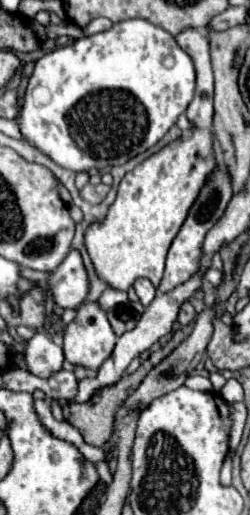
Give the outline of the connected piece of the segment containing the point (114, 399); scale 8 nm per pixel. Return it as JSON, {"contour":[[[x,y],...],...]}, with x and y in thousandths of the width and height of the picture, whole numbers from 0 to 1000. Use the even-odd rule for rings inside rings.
{"contour":[[[728,641],[696,645],[696,652],[680,656],[680,664],[672,664],[664,672],[648,672],[632,683],[600,687],[600,695],[576,699],[568,711],[560,711],[536,726],[496,730],[480,742],[464,742],[464,750],[432,750],[432,757],[400,757],[400,765],[384,765],[384,773],[368,773],[368,781],[344,781],[344,784],[272,781],[272,784],[256,784],[256,788],[248,788],[256,812],[328,843],[328,850],[336,850],[352,862],[368,862],[368,866],[416,866],[416,862],[432,858],[432,850],[448,847],[448,839],[456,839],[456,808],[464,808],[464,800],[480,796],[480,784],[512,773],[512,765],[528,765],[528,761],[552,753],[552,746],[576,738],[576,730],[584,730],[640,699],[656,699],[736,656],[744,656],[744,652],[736,652]]]}

